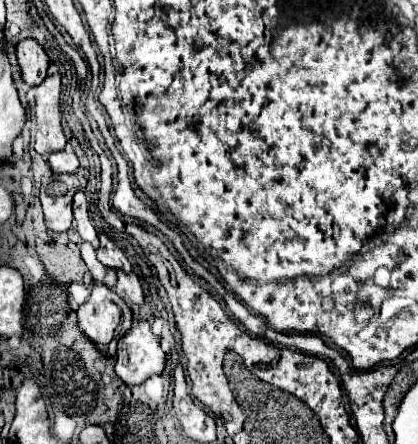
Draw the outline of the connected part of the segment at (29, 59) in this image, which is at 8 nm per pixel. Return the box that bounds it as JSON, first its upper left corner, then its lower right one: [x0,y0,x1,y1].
[17,38,49,86]

